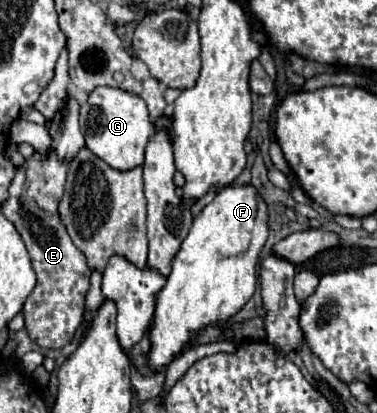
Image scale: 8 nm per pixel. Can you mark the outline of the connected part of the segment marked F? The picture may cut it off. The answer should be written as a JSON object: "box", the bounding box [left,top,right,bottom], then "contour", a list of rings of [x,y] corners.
{"box":[148,186,268,374],"contour":[[[232,186],[224,188],[194,220],[190,234],[182,242],[180,250],[172,260],[172,272],[164,284],[164,288],[156,294],[154,300],[154,316],[150,336],[150,352],[148,352],[148,368],[156,374],[168,370],[168,366],[196,340],[196,334],[212,324],[226,322],[234,312],[240,312],[242,306],[252,298],[256,290],[256,264],[258,254],[268,238],[268,216],[266,204],[258,196],[252,186]]]}

